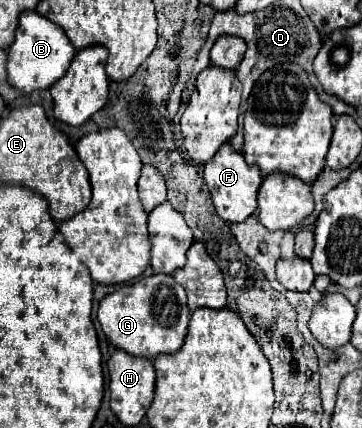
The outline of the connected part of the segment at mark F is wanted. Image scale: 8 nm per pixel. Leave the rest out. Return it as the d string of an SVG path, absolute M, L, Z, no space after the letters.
M225 143L217 151L217 155L205 163L203 177L205 177L205 185L207 185L207 189L213 197L215 209L217 209L221 219L239 223L239 221L245 221L249 215L255 213L255 209L257 209L257 191L259 191L259 185L261 185L263 177L261 177L257 165L249 167L245 163L243 153L235 151L229 143Z

